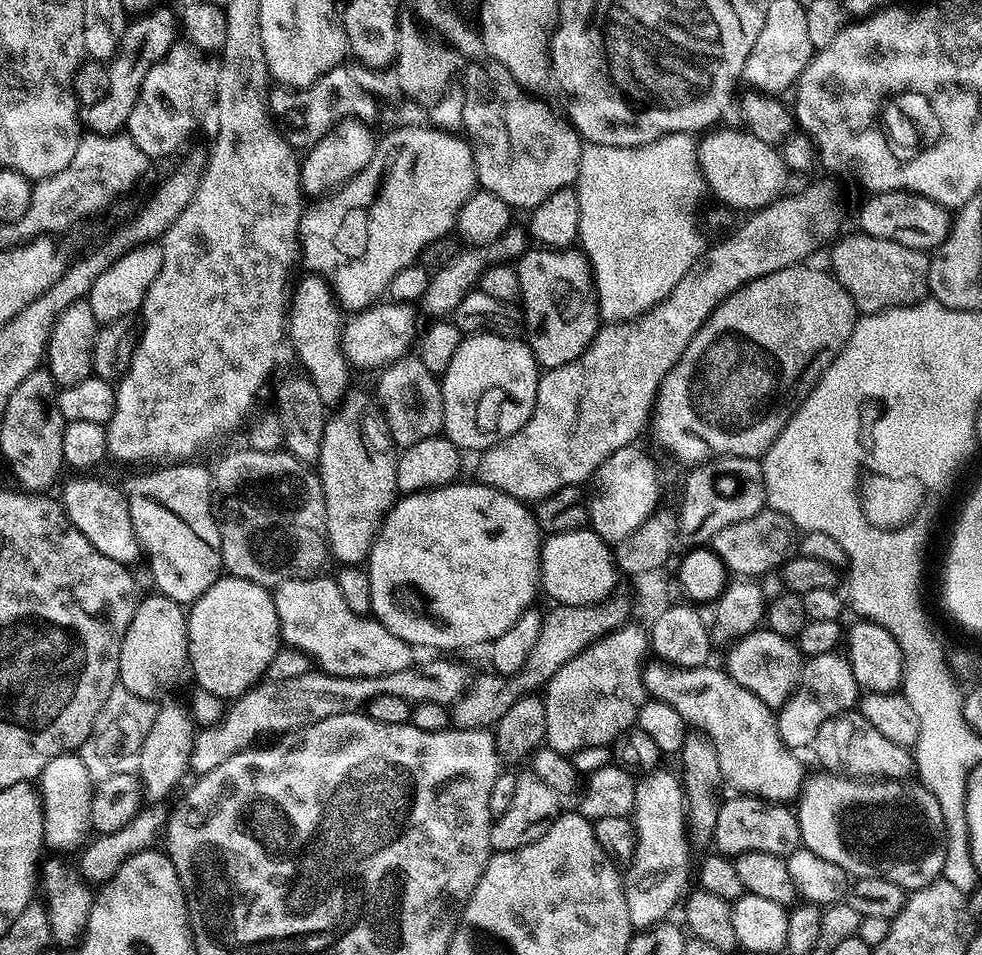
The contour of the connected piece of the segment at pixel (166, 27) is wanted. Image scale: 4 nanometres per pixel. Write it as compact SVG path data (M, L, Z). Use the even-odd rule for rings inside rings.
M161 6L147 14L139 15L127 25L120 48L108 64L110 90L106 90L106 98L83 109L82 124L89 133L97 136L115 136L127 125L138 102L142 82L146 74L150 74L150 66L157 64L172 49L172 45L177 43L178 16L175 11L167 12L166 8Z

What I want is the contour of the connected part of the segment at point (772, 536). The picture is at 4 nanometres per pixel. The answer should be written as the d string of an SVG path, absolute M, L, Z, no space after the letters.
M765 510L746 518L746 522L734 522L726 530L718 530L710 542L712 551L722 558L729 573L740 578L759 578L767 572L775 572L794 552L798 540L797 529L780 512Z

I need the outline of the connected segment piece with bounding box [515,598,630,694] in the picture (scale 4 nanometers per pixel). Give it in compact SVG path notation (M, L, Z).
M609 598L601 600L598 604L590 606L566 606L565 604L556 604L552 606L549 612L543 613L542 631L538 633L538 642L534 642L534 650L530 650L530 658L526 666L515 675L516 683L525 694L535 693L543 689L570 658L582 654L596 640L600 640L606 634L624 627L630 620L630 604L626 599L616 600Z

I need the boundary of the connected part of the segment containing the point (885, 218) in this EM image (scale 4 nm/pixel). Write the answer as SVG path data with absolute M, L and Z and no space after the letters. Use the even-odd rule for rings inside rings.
M877 192L860 208L859 231L874 238L886 238L902 246L921 250L935 250L952 229L953 217L949 209L925 196L913 192Z

